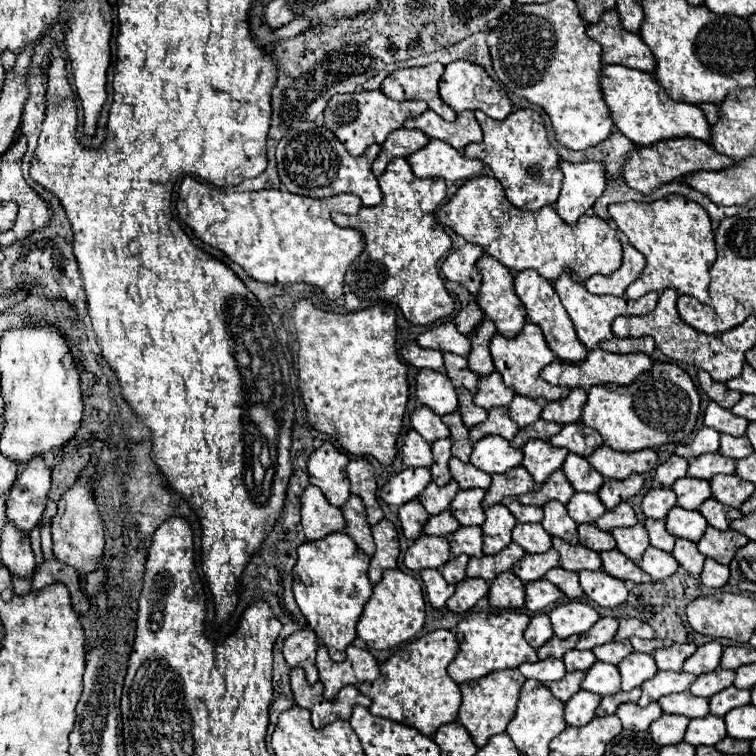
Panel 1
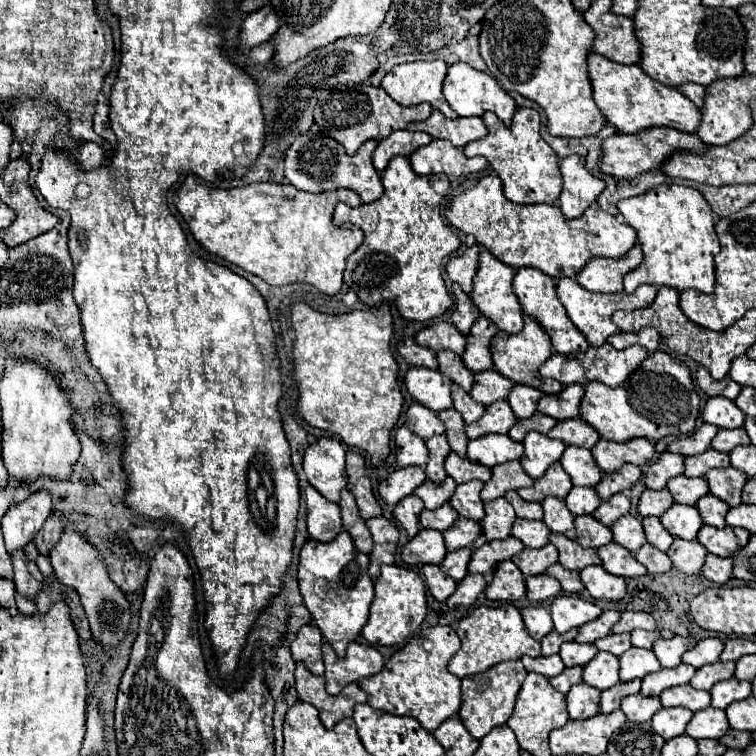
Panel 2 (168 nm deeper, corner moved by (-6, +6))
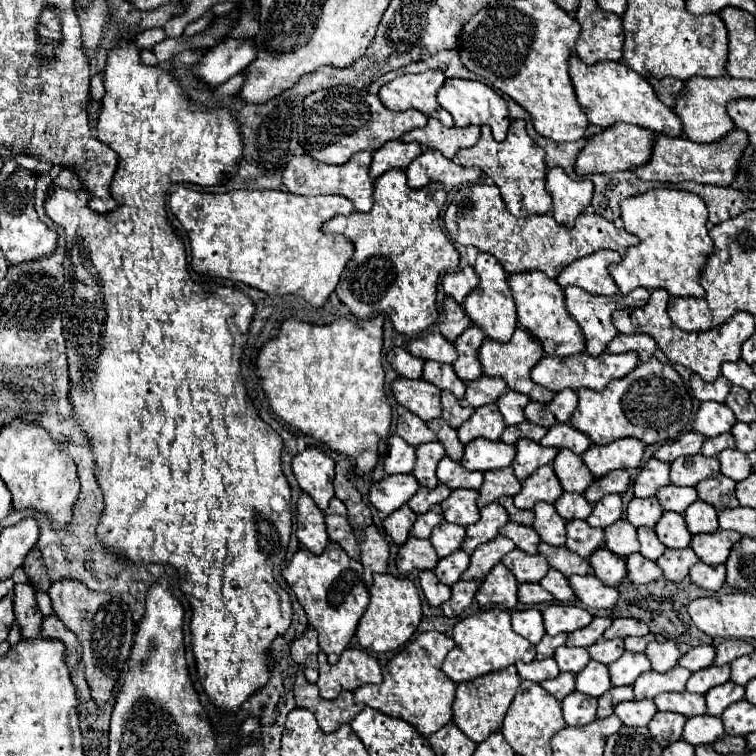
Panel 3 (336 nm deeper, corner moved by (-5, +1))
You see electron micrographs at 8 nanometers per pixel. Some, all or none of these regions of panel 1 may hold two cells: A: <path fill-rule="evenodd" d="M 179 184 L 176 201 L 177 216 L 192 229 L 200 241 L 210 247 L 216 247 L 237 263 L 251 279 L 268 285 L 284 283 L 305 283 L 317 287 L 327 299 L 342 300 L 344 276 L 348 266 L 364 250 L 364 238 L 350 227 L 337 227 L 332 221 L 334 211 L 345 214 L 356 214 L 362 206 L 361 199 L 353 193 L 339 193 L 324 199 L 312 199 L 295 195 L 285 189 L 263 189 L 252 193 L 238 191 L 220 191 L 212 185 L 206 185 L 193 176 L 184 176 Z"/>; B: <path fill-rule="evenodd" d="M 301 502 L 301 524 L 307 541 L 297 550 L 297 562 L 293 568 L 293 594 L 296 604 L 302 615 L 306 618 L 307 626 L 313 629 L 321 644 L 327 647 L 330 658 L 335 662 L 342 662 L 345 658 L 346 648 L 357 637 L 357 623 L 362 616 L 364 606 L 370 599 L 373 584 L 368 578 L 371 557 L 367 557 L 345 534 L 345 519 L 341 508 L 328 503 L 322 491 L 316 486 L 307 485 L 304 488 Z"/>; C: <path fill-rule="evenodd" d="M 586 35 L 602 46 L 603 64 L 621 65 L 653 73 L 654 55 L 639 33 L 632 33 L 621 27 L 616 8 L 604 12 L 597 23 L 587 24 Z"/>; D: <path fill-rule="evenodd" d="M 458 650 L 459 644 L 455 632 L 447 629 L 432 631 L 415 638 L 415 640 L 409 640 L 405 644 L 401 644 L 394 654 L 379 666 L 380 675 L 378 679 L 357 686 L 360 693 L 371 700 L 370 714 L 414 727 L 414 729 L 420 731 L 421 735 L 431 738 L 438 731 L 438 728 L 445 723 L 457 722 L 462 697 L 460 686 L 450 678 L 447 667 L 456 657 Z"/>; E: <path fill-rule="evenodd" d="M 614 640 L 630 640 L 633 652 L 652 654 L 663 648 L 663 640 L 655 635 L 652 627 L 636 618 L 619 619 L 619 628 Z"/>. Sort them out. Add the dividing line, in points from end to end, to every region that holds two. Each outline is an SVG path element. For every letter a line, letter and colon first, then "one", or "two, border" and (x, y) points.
A: one
B: two, border (344, 532), (334, 531), (322, 538), (307, 541)
C: one
D: one
E: two, border (655, 637), (646, 639), (632, 636), (629, 639)

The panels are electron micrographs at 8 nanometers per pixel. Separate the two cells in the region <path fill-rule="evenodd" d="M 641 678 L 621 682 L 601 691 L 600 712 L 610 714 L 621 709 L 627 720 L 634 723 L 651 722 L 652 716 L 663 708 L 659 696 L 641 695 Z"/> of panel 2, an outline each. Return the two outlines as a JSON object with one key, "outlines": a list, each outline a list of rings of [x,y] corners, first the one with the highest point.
{"outlines":[[[[636,678],[630,682],[621,682],[601,691],[600,712],[610,714],[612,711],[621,709],[622,699],[628,695],[637,695],[641,691],[641,678]]],[[[641,693],[628,695],[621,702],[622,712],[634,723],[651,722],[652,716],[662,708],[659,696],[644,697]]]]}

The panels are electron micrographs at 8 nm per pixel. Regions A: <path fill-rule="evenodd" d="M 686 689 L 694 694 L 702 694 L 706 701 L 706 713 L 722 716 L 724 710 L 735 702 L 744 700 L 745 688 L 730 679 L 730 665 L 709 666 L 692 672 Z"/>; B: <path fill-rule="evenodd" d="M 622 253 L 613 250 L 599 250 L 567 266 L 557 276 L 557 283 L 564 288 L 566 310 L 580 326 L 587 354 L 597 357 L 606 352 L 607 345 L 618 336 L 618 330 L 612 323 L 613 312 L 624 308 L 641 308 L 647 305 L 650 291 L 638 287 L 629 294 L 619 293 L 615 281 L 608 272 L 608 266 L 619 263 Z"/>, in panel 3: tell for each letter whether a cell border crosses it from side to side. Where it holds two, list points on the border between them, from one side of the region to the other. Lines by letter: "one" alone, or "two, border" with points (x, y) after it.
A: two, border (730, 679), (708, 689), (703, 694)
B: two, border (564, 289), (569, 285), (574, 285), (595, 294), (612, 295), (618, 293)

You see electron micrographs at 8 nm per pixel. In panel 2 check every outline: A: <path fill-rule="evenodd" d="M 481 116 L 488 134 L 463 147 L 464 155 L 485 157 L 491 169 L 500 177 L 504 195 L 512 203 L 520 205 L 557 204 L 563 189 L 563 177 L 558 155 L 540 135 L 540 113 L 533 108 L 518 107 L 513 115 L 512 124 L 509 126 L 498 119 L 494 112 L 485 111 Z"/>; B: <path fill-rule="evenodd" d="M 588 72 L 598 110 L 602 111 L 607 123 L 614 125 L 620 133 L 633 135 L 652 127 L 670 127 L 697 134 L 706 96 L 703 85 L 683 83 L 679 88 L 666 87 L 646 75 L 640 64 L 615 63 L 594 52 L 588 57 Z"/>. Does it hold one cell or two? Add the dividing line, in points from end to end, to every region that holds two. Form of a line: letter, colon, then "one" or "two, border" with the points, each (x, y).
A: one
B: two, border (678, 90), (681, 90), (700, 108)

